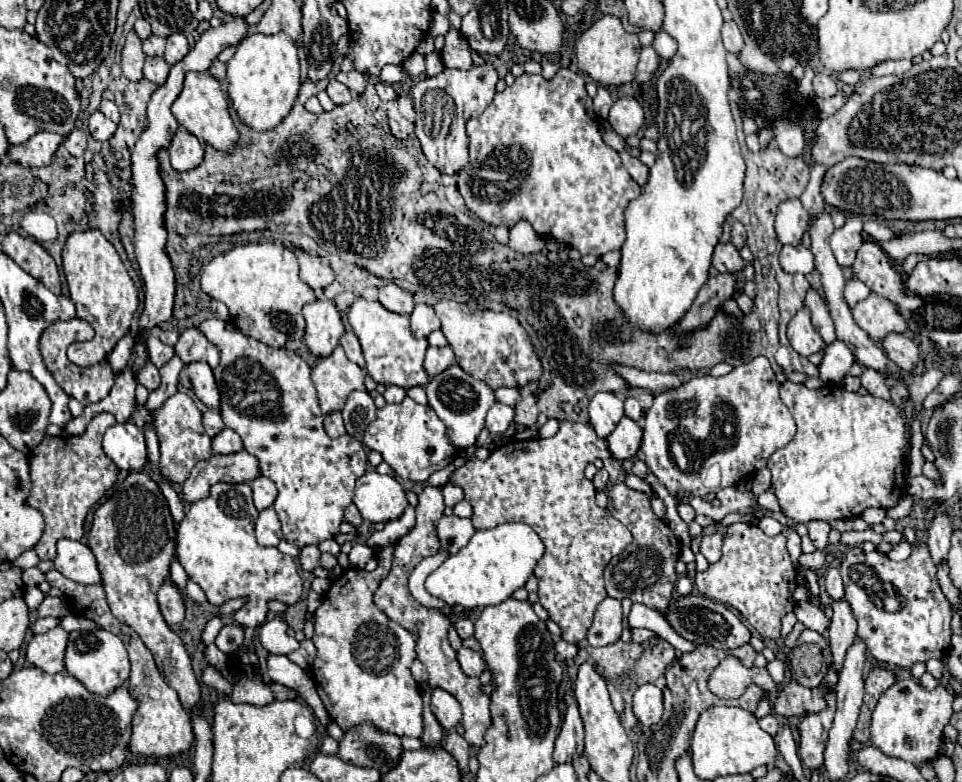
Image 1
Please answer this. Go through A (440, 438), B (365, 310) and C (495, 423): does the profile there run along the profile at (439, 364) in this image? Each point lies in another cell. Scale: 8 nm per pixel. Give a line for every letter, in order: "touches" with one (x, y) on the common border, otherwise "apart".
A: apart
B: touches (423, 361)
C: apart

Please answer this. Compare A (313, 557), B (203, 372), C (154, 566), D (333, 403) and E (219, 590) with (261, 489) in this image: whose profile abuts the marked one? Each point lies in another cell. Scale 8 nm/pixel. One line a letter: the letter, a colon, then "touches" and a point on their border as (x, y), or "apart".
A: apart
B: apart
C: apart
D: apart
E: touches (252, 498)

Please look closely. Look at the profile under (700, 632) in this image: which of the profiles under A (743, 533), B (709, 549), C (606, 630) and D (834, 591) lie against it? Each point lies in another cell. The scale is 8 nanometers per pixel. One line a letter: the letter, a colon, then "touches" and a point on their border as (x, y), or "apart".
A: touches (731, 608)
B: apart
C: apart
D: apart

